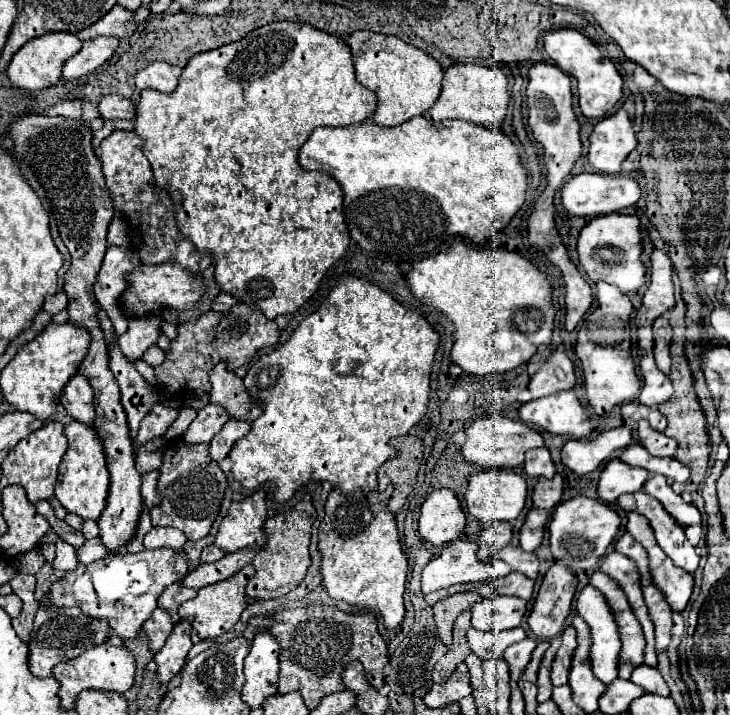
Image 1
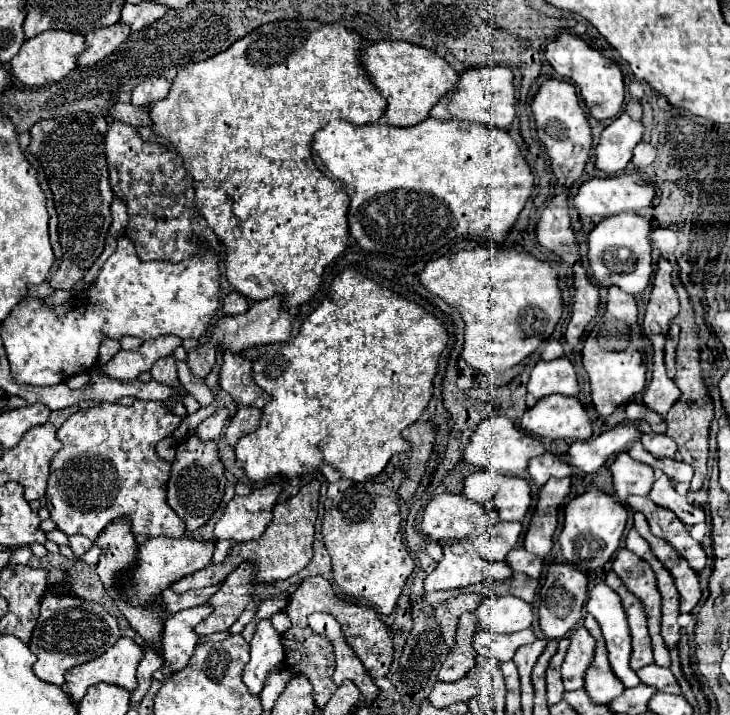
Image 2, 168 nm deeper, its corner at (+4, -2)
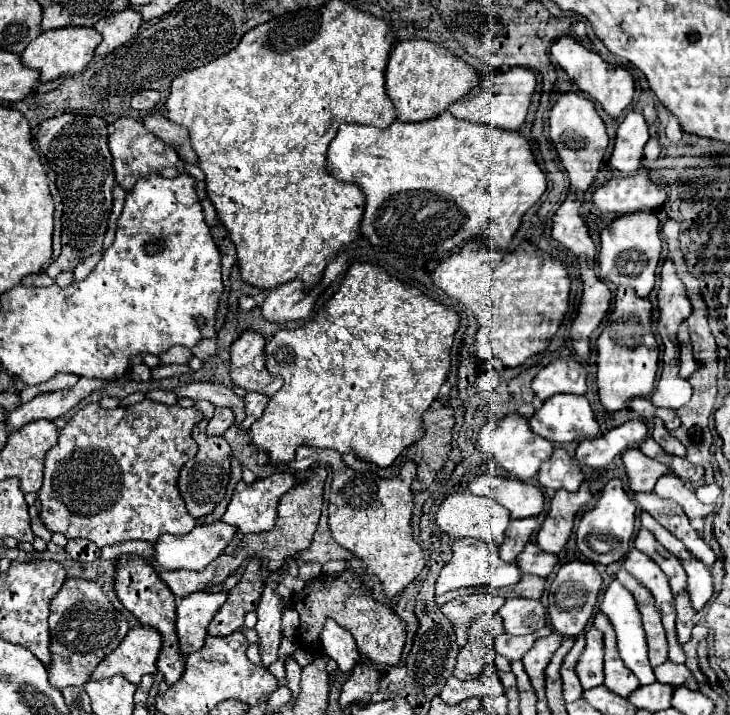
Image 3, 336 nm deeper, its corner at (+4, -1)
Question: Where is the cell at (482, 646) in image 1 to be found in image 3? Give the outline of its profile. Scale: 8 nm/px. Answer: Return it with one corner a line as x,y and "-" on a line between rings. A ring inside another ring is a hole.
543,627
539,633
533,633
533,635
513,637
513,635
505,633
505,635
499,635
499,637
495,637
495,639
493,639
493,637
487,637
487,641
493,641
493,643
495,643
499,655
507,657
509,661
517,661
517,659
521,659
521,657
533,647
533,643
537,641
537,637
547,637
547,635
551,635
551,633
553,633
551,627

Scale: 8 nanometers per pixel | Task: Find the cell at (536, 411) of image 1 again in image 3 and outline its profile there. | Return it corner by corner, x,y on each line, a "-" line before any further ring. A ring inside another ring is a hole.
557,394
529,419
533,433
553,443
593,439
599,435
599,423
583,395

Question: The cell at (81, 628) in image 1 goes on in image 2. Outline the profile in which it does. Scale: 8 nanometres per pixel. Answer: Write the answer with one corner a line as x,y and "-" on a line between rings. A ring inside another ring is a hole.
45,594
41,602
41,616
35,624
29,648
35,652
37,662
33,666
33,672
37,678
63,686
65,678
63,674
79,664
85,664
99,654
103,654
107,648
111,648
119,638
117,620
105,612
99,604
77,598
77,596
57,596
57,594

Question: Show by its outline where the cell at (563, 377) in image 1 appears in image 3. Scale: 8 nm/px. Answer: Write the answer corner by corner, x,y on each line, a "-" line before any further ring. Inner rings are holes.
555,359
547,367
543,367
533,379
533,391
541,401
557,393
587,393
587,373
581,363
573,359

